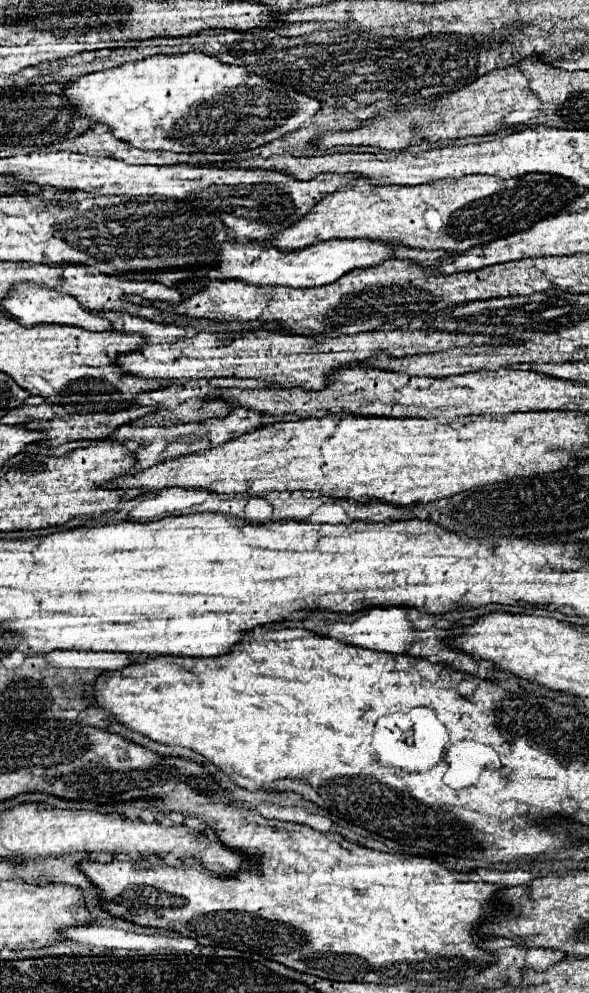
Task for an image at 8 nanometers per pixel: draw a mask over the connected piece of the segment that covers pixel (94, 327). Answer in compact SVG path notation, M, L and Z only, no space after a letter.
M29 283L19 285L11 295L7 295L1 301L1 307L17 323L21 323L25 327L39 325L39 323L55 323L55 325L75 325L75 327L83 327L83 329L89 329L89 331L107 331L107 329L113 329L113 325L111 325L109 319L99 317L95 311L83 309L73 295L55 291L55 289L47 289L47 287L29 285Z

